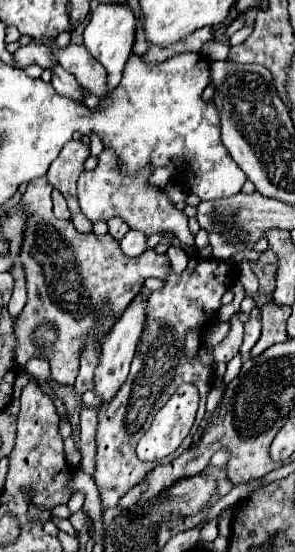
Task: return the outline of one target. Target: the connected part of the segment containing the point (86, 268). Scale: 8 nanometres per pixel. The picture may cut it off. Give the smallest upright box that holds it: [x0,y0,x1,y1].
[16,176,170,386]

